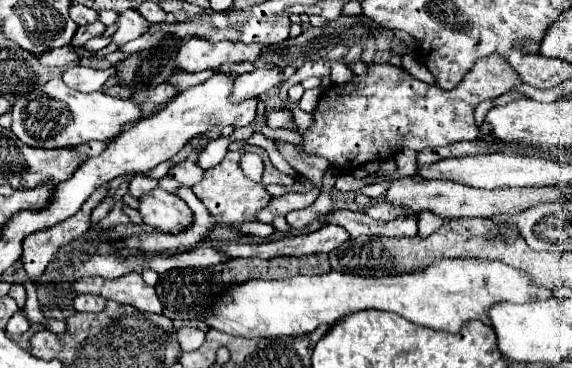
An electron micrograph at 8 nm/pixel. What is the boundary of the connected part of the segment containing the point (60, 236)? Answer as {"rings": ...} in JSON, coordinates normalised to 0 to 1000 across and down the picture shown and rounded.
{"rings":[[[187,503],[170,514],[131,590],[121,590],[117,601],[89,622],[65,628],[40,655],[37,709],[40,709],[40,731],[51,758],[68,753],[82,731],[89,698],[100,688],[103,671],[114,671],[124,655],[142,649],[156,628],[156,584],[180,546],[184,524],[187,524]]]}

